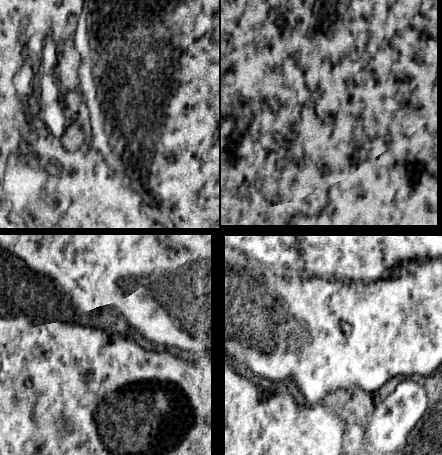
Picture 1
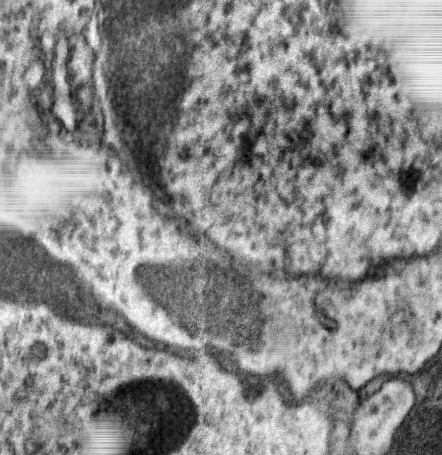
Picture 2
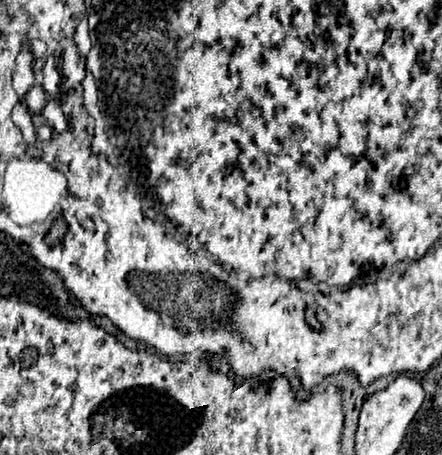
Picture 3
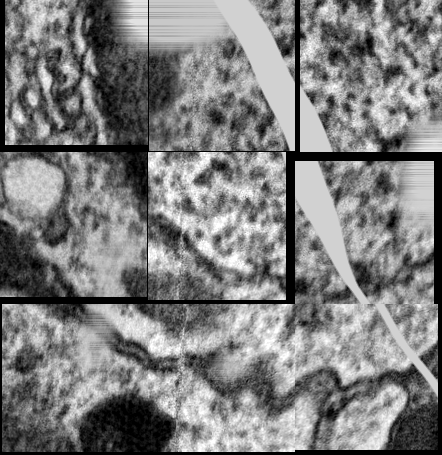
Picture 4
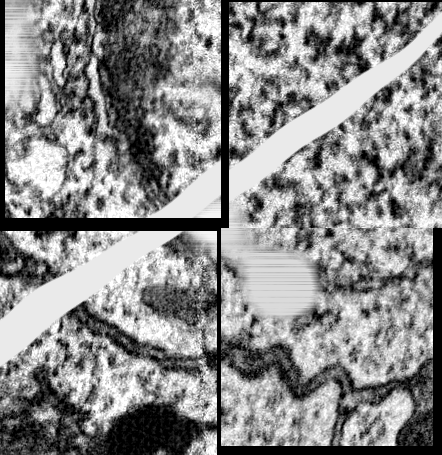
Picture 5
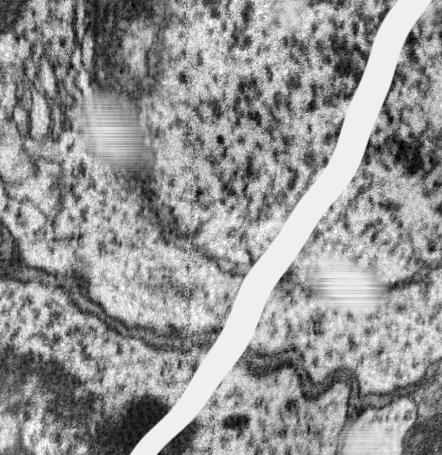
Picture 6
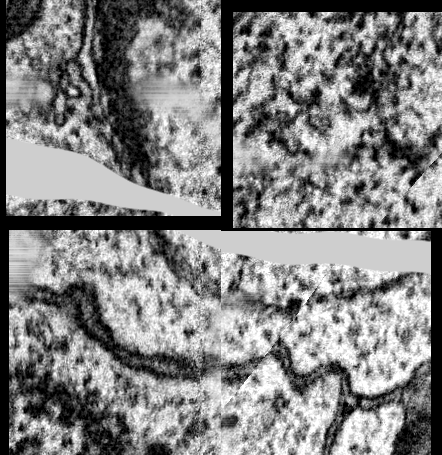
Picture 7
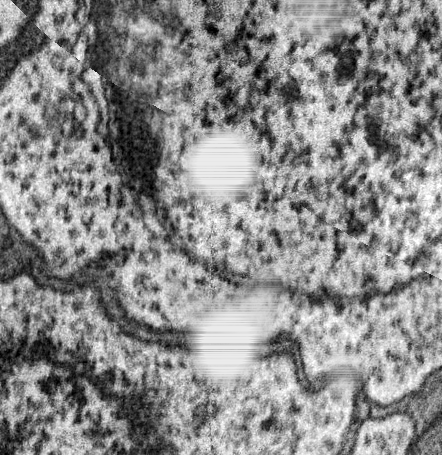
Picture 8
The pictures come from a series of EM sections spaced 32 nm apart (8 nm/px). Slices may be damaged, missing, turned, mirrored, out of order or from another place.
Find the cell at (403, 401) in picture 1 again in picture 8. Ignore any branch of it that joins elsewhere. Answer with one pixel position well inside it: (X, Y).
(380, 450)

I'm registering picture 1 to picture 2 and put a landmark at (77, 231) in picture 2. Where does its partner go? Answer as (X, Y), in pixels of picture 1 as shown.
(56, 243)

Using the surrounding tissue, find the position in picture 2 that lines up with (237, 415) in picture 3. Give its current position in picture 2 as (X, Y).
(228, 419)

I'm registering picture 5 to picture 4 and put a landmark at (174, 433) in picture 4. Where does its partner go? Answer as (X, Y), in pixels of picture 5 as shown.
(202, 432)

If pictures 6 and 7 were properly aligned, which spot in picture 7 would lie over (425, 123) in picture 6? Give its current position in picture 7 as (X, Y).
(420, 122)

